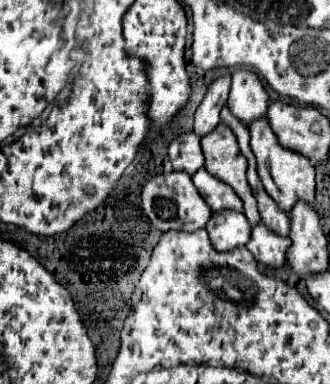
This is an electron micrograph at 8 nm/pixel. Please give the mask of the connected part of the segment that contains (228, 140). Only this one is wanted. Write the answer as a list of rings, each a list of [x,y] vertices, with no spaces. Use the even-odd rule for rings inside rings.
[[[219,123],[211,133],[201,137],[201,147],[205,153],[205,169],[235,189],[245,203],[245,217],[251,225],[257,225],[261,217],[257,211],[257,201],[245,179],[247,159],[239,151],[235,133],[225,123]]]

